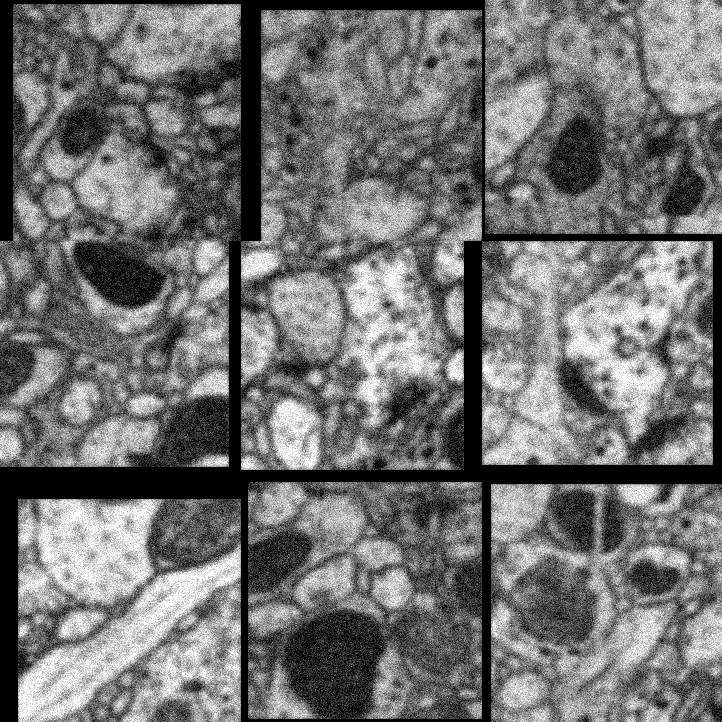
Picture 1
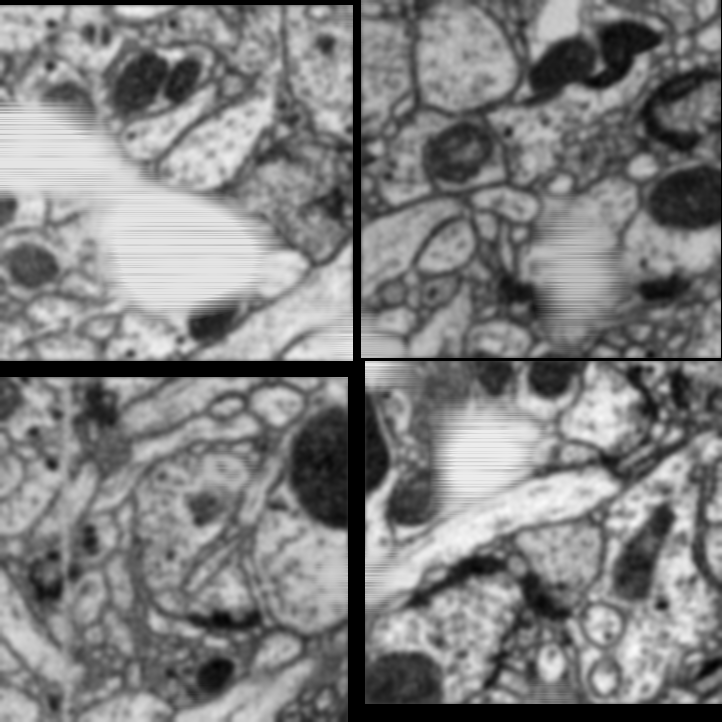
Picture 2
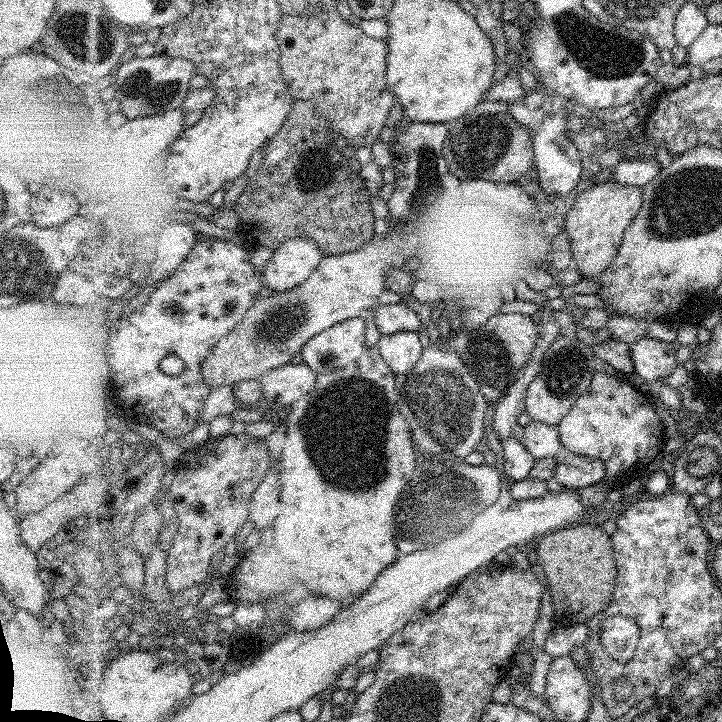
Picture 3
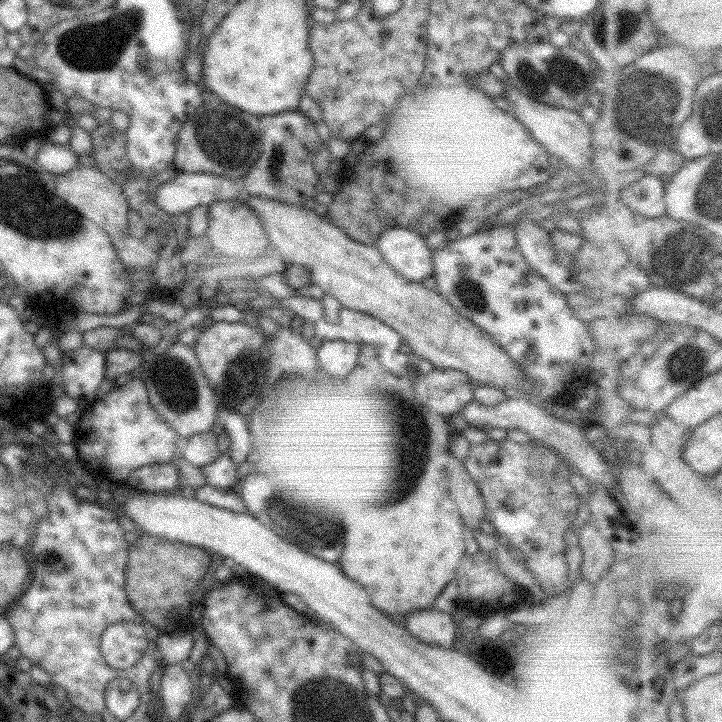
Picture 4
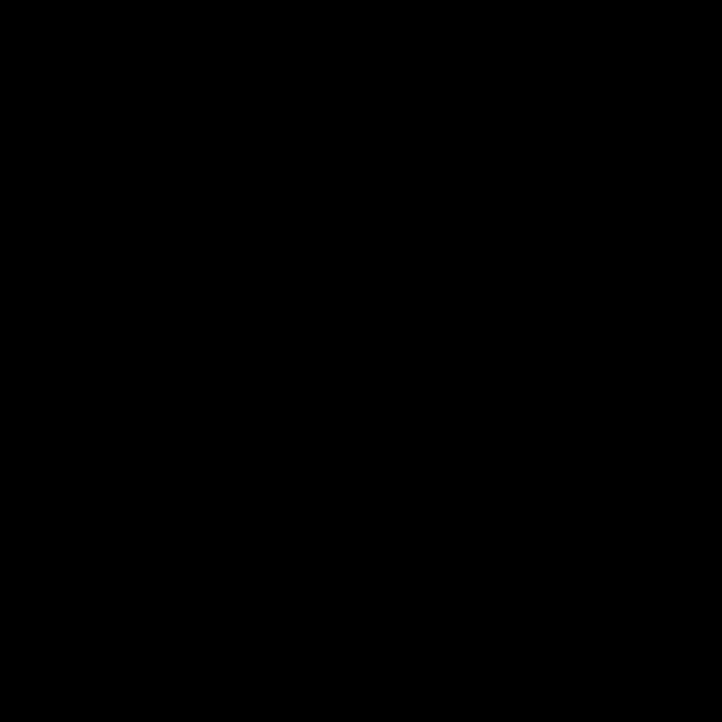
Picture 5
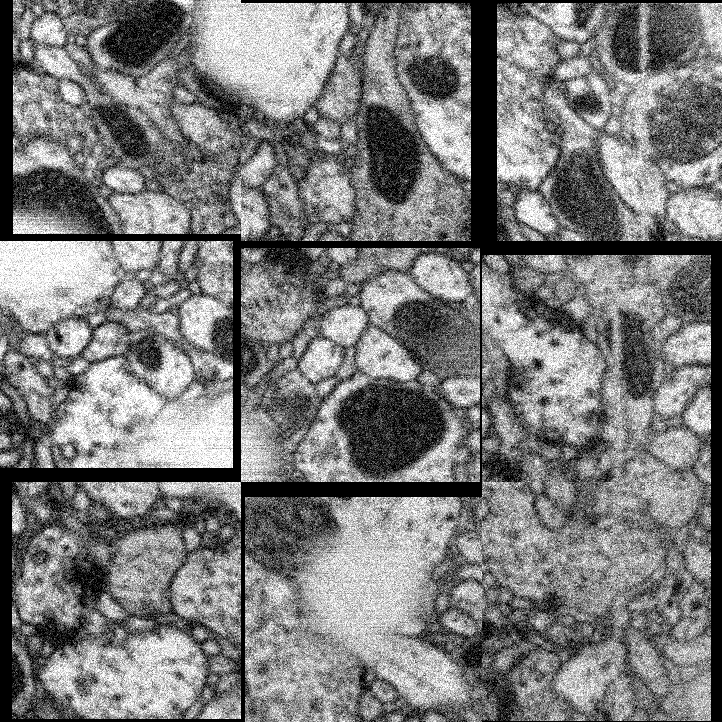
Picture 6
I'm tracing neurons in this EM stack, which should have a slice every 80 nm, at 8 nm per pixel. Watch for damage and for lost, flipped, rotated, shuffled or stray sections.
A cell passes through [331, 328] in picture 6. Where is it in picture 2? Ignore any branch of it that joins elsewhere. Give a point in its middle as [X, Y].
[402, 321]

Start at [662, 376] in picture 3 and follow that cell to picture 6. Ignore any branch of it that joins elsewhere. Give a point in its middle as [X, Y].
[66, 339]

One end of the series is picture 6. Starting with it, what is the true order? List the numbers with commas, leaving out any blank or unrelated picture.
6, 1, 3, 4, 2

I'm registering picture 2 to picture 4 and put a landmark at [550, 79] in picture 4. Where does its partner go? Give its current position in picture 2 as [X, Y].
[159, 86]

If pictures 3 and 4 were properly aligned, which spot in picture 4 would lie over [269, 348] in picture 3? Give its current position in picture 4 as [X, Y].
[434, 339]

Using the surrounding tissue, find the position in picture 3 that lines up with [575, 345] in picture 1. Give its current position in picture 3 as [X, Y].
[118, 364]

